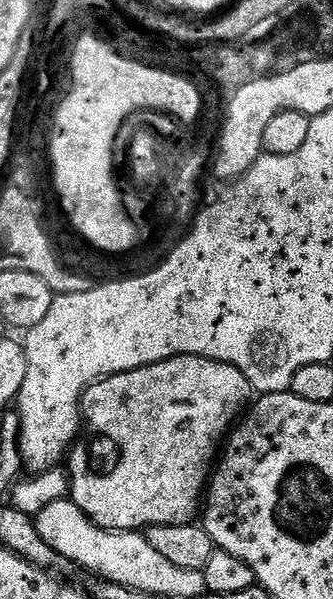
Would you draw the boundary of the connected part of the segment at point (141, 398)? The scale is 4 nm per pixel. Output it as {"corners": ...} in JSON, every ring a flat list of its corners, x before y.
{"corners":[[176,356,123,374,101,377,81,395,83,431,67,453,68,495,87,518,112,532,136,532,156,524,194,523,219,449,246,411,249,396,247,378,235,366,198,356]]}

